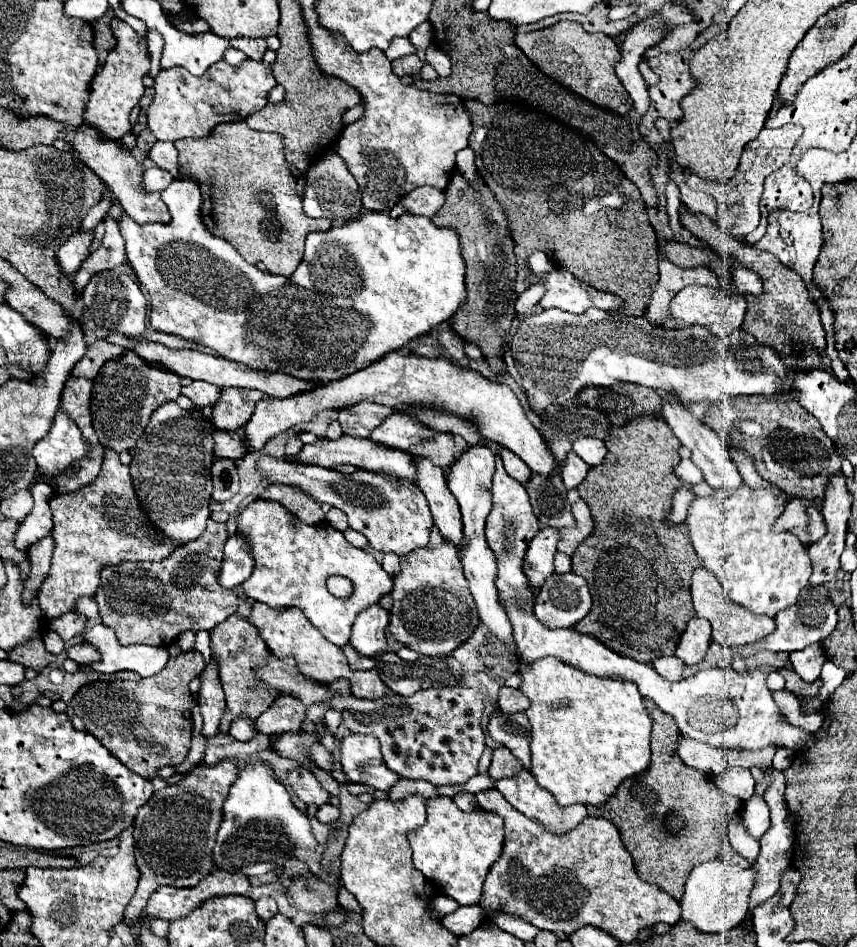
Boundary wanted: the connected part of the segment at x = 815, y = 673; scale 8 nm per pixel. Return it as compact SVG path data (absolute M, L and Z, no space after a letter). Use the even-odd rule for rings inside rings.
M811 644L799 652L791 652L789 660L791 660L791 668L805 682L813 682L821 674L821 666L825 662L825 652L823 652L821 644Z

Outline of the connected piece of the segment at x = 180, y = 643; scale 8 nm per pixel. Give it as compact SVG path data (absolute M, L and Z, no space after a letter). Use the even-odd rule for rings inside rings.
M183 632L175 638L173 646L177 646L181 652L187 652L187 650L193 650L193 644L195 644L195 634L193 632Z

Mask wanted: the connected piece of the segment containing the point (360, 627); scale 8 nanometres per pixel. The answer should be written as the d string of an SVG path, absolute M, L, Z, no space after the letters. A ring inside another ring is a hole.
M379 604L363 610L351 628L349 644L355 648L359 656L377 658L387 650L387 624L389 612L383 610Z

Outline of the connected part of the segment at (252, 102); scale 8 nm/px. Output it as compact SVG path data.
M247 58L241 66L229 66L225 60L215 62L203 76L193 76L181 66L161 70L155 76L155 96L147 110L149 130L157 140L181 140L207 136L221 122L245 120L267 104L267 92L275 86L271 70L263 62Z

